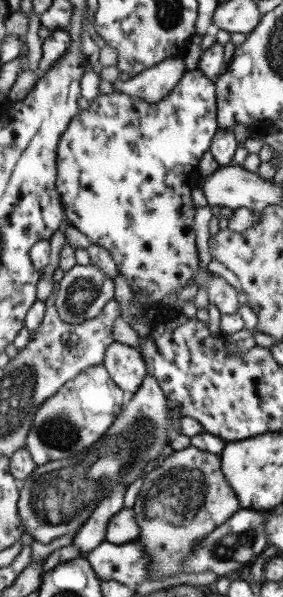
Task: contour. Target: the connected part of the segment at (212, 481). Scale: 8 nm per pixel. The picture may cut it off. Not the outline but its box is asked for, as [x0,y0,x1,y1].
[133,445,242,580]

